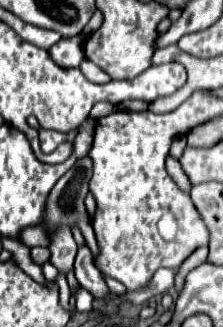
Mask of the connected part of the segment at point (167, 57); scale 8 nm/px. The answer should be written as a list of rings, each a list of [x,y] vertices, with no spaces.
[[[170,45],[170,47],[164,47],[164,49],[158,49],[154,55],[152,55],[152,65],[162,65],[162,63],[170,63],[170,61],[178,61],[178,55],[184,55],[176,45]]]

